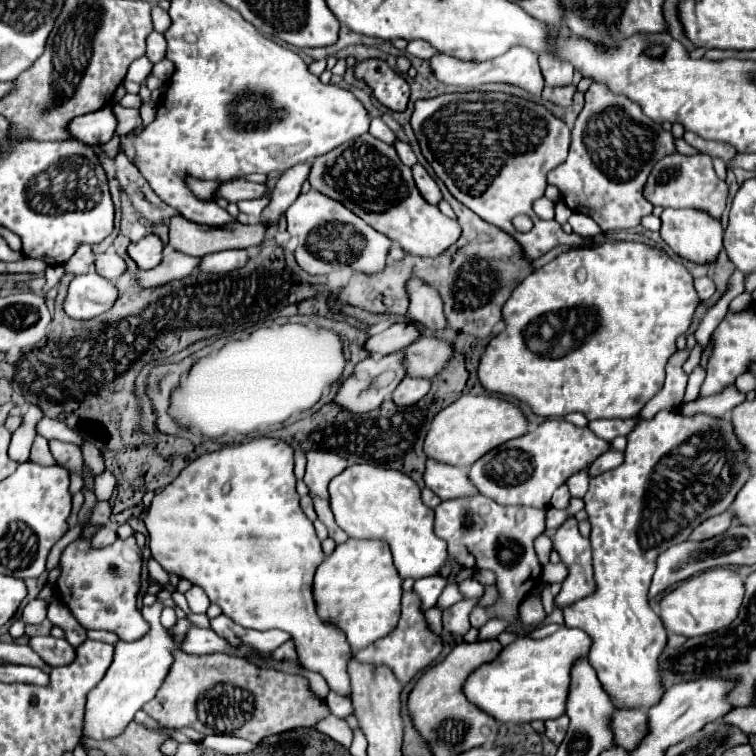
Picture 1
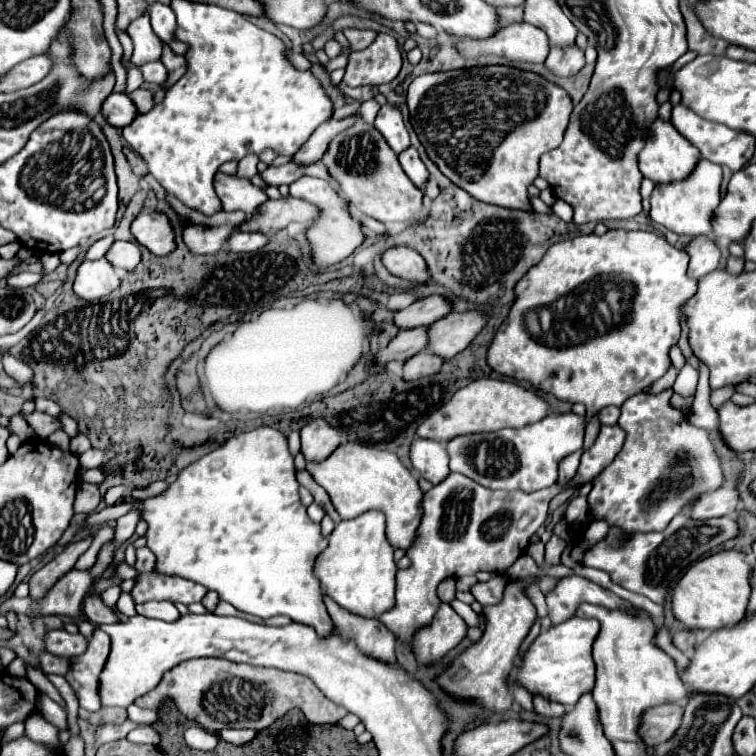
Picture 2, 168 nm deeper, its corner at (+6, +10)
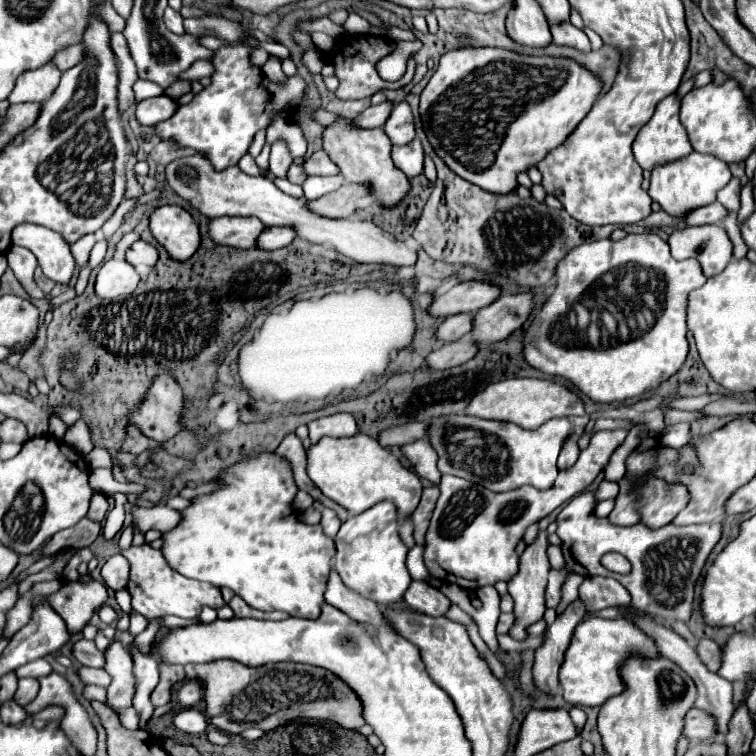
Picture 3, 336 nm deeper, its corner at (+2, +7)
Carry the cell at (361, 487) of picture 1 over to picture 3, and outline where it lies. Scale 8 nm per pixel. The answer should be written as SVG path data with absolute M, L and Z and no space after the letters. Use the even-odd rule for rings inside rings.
M358 434L350 438L322 438L308 450L308 476L322 490L324 496L348 510L350 516L362 514L378 502L392 502L396 506L398 520L406 520L414 514L422 482L420 478L388 450L384 450L374 438Z

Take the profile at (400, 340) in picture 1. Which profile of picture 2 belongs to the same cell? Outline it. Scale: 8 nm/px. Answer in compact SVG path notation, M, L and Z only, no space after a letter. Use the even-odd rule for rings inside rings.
M430 295L424 299L414 301L410 307L396 311L394 315L394 323L398 327L428 327L432 323L436 323L438 319L442 319L444 315L448 315L452 311L452 303L442 297L442 295Z

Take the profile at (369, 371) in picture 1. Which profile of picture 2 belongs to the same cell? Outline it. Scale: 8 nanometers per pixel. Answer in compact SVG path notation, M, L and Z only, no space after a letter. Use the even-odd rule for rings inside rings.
M414 327L414 329L402 329L386 349L380 349L376 355L376 361L380 365L374 367L374 373L380 373L384 363L390 361L406 361L408 357L424 351L428 347L428 327Z

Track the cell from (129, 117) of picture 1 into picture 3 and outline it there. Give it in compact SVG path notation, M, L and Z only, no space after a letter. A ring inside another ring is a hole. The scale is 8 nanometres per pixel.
M178 80L176 84L172 84L172 86L168 86L166 90L164 90L164 96L168 96L168 98L178 98L178 96L182 96L184 92L188 92L190 90L190 82L182 82L182 80Z

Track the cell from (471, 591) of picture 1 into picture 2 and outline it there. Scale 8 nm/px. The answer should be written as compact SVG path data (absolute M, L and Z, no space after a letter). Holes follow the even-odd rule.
M494 575L486 583L476 583L470 591L476 597L476 601L480 601L482 605L496 605L496 603L502 601L502 591L504 591L506 583L508 583L506 577Z

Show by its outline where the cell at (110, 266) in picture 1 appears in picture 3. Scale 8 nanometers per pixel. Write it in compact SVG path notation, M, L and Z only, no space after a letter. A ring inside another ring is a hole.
M138 240L130 246L130 250L126 252L126 260L134 266L134 268L140 268L140 266L154 266L156 260L158 260L158 250L144 242L144 240Z

